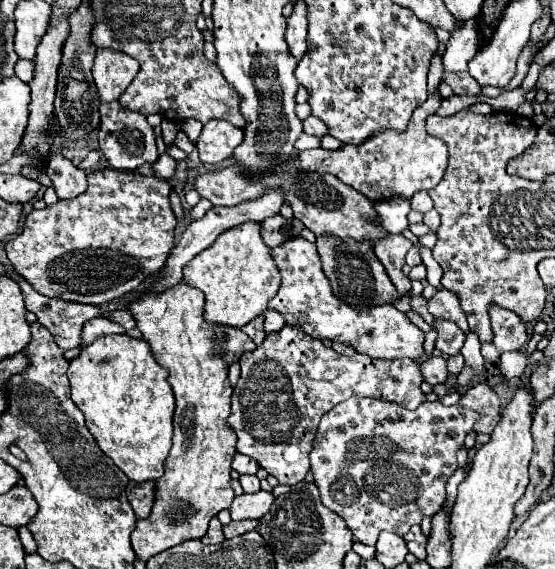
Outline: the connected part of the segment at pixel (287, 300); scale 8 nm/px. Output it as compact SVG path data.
M301 236L289 238L281 246L271 250L277 270L281 272L281 288L269 300L269 308L277 310L287 324L299 324L309 336L317 340L325 338L377 338L379 354L383 358L417 358L423 354L423 332L411 324L411 320L399 312L393 304L373 306L369 310L359 310L341 302L329 284L329 278L321 270L321 260L315 244L303 240Z

